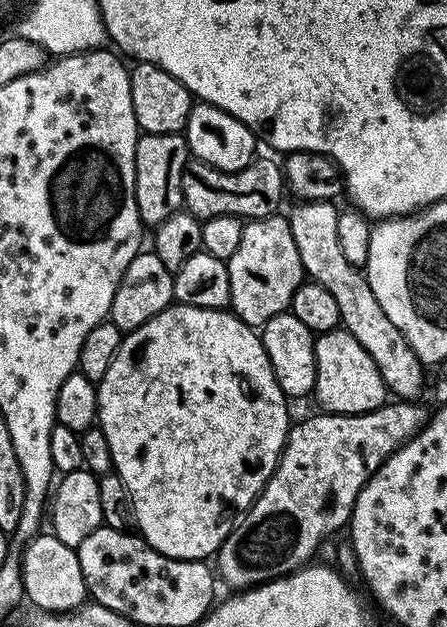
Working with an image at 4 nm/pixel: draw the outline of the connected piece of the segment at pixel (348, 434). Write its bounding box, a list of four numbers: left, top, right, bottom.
[215,400,430,592]

